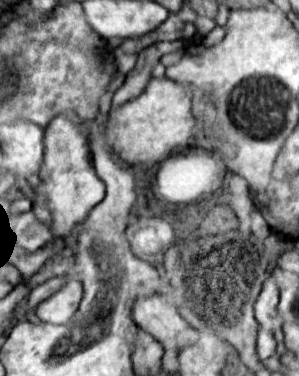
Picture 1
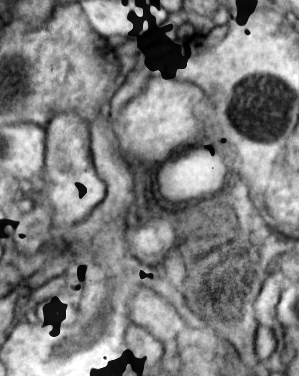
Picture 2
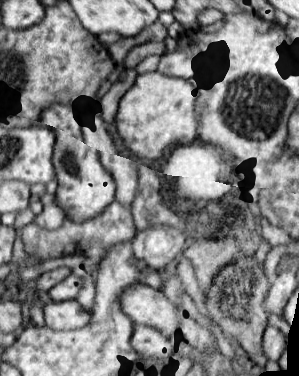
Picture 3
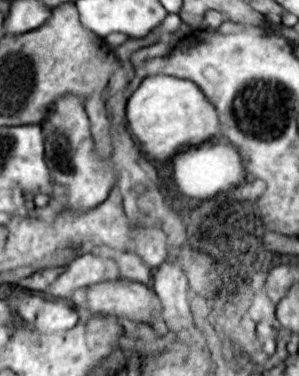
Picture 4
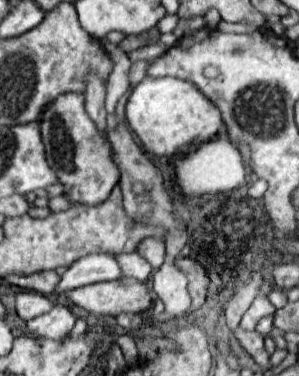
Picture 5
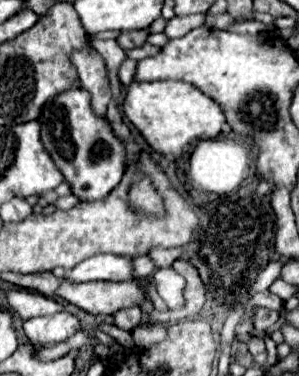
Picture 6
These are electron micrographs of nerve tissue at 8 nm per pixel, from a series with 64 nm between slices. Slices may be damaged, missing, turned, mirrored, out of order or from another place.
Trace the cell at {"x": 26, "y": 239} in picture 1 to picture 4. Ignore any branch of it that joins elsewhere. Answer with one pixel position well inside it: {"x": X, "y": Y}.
{"x": 49, "y": 213}

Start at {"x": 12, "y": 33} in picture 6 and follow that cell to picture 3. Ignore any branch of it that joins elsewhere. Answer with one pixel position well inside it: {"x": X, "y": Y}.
{"x": 21, "y": 10}

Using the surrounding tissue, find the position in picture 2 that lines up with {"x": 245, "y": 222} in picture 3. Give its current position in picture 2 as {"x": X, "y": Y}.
{"x": 237, "y": 220}

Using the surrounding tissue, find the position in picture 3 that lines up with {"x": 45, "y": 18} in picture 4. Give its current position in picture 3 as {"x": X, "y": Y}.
{"x": 37, "y": 16}

